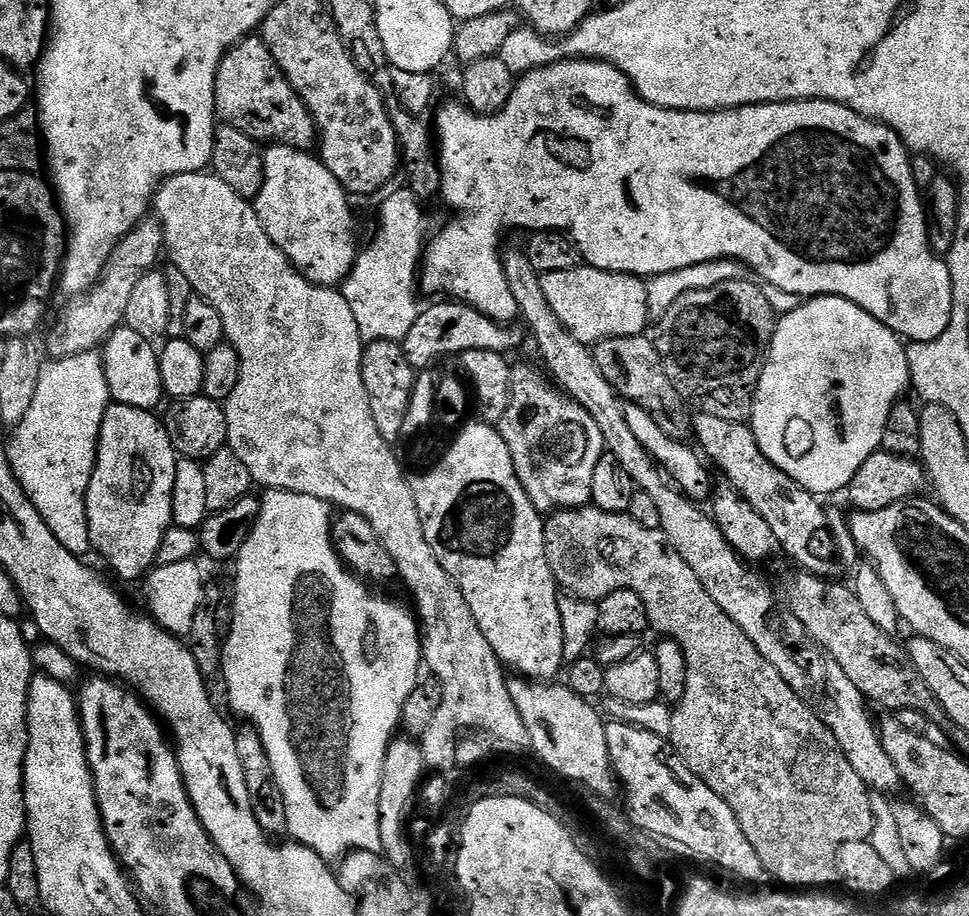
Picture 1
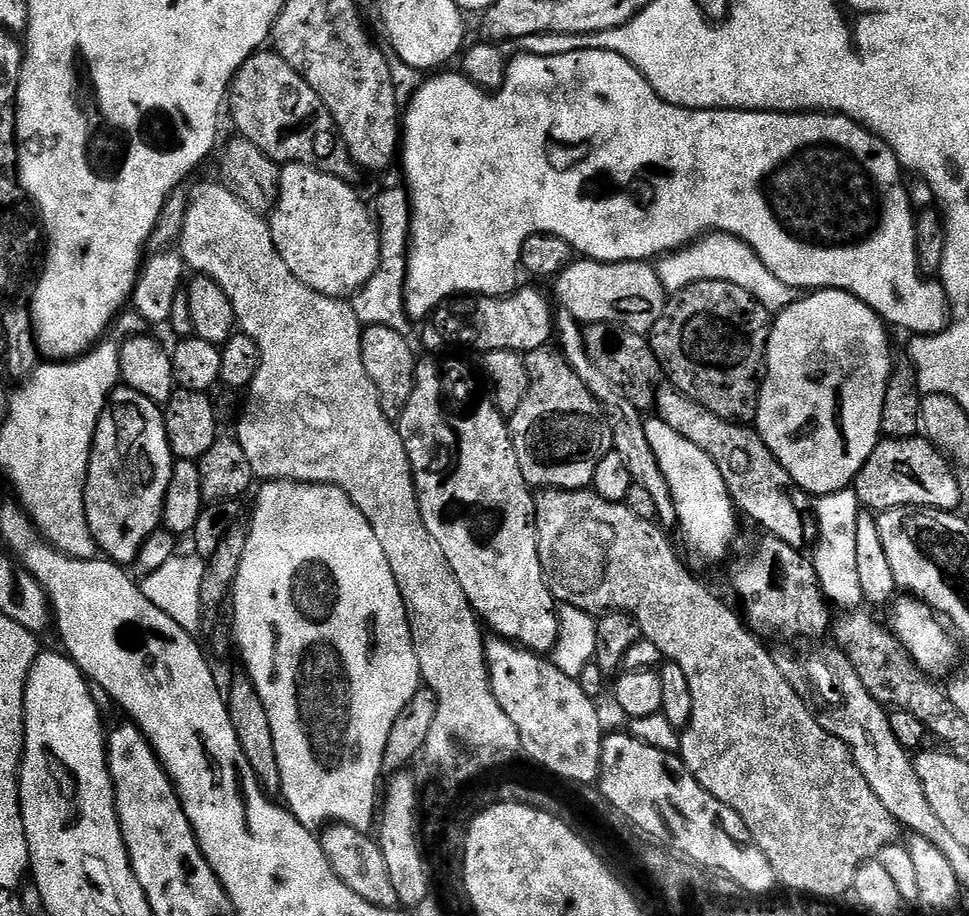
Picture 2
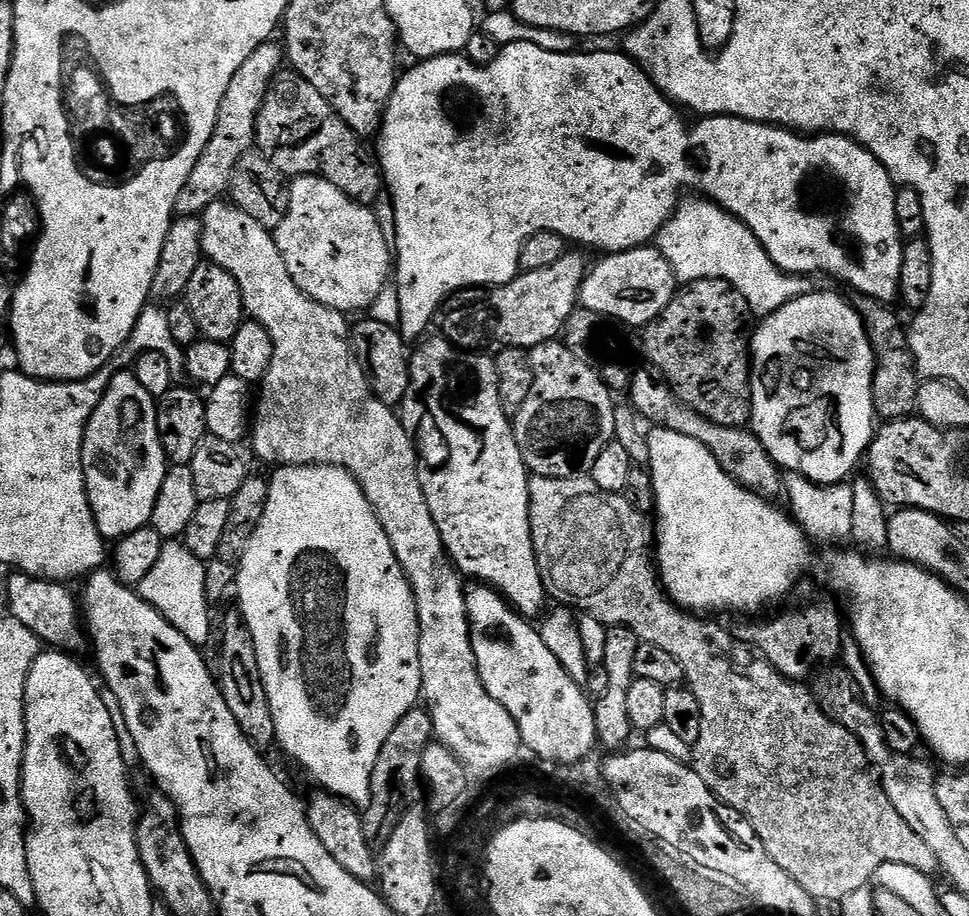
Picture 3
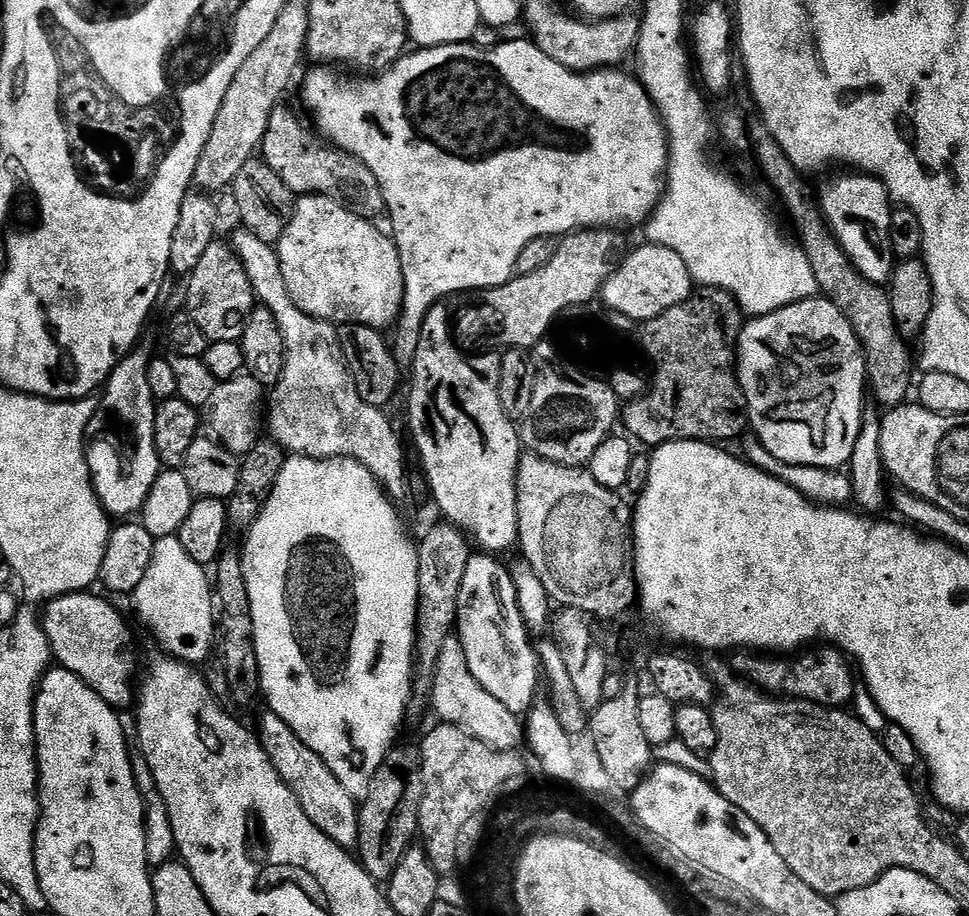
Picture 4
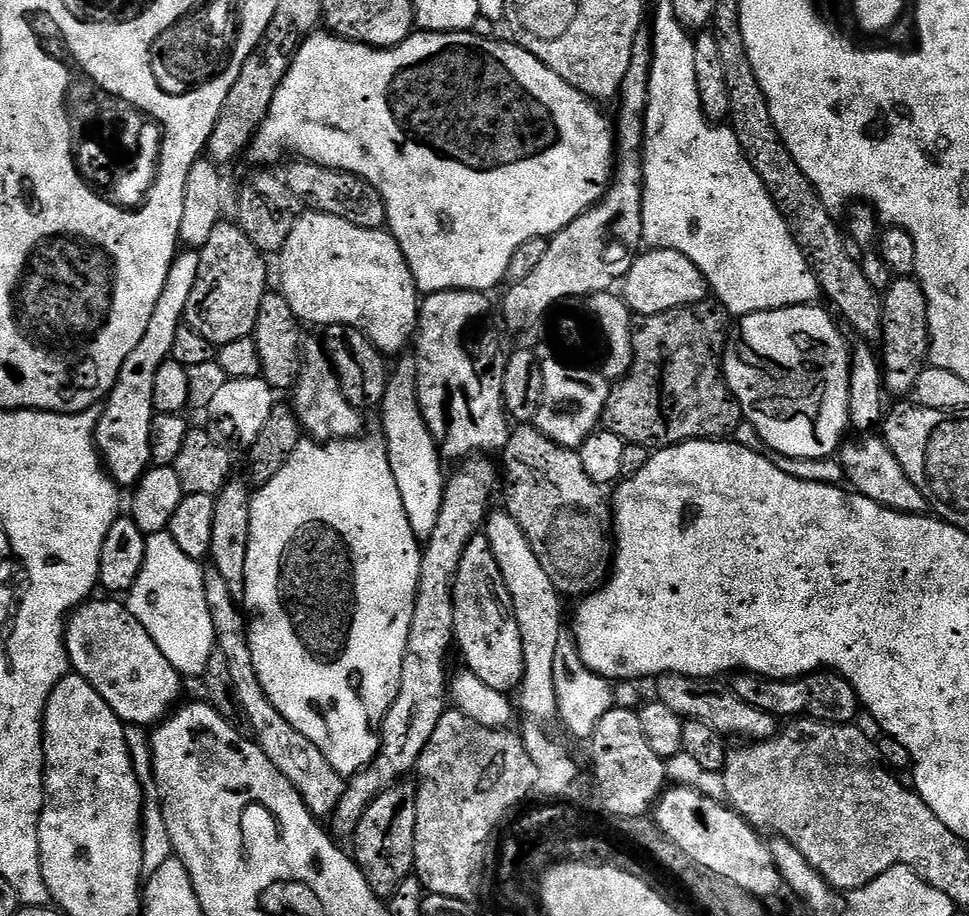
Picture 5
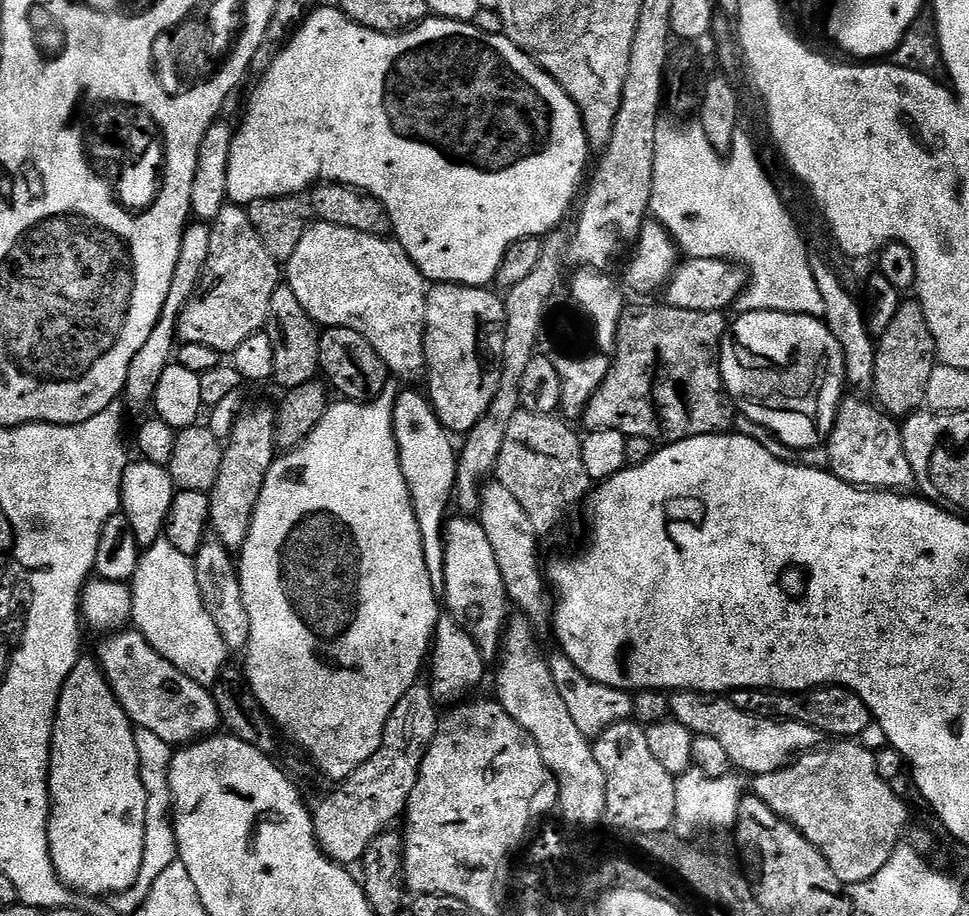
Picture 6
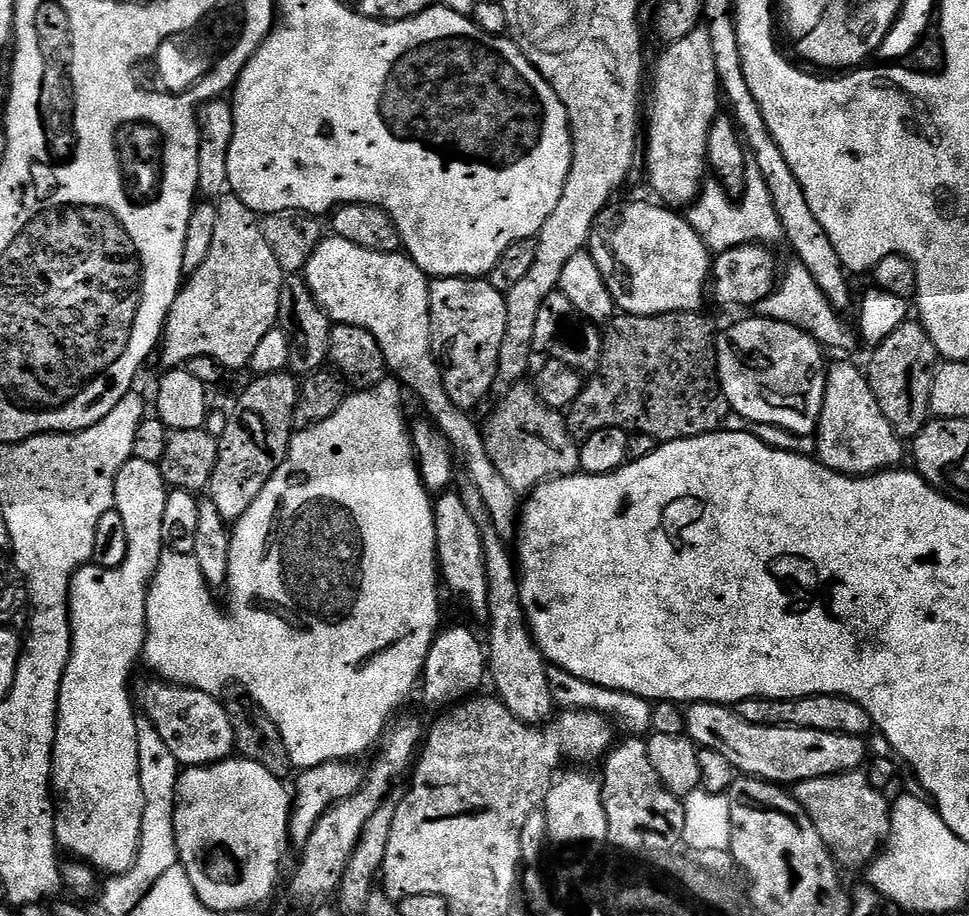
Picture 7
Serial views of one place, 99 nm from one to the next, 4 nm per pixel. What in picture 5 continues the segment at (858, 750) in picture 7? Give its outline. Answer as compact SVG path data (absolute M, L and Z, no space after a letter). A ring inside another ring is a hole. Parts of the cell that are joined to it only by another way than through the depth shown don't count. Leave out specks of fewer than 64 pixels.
M665 674L655 681L655 699L661 704L670 706L674 714L684 720L701 720L706 726L714 726L725 738L741 736L744 742L770 740L778 731L777 717L770 712L763 712L754 706L746 706L738 694L734 694L727 683L716 680L699 680L682 674Z

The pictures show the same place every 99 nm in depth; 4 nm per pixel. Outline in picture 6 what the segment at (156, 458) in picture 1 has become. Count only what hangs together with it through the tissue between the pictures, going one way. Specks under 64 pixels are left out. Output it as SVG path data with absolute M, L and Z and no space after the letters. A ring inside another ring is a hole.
M192 222L182 234L182 246L178 250L178 266L174 266L174 278L170 278L170 294L166 294L166 306L162 306L162 314L150 330L150 338L146 338L142 350L134 354L134 362L130 362L130 374L126 378L123 395L136 408L148 408L154 398L154 390L158 390L158 382L162 379L162 370L173 363L174 353L178 347L176 327L182 310L190 302L190 298L200 285L204 273L204 257L206 255L206 228L203 223Z

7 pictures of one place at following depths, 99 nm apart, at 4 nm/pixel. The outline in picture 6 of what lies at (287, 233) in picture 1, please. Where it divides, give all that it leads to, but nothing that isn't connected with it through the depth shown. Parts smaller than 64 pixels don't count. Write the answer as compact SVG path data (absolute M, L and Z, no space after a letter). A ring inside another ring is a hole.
M313 223L302 242L298 242L298 250L286 261L286 283L294 290L302 310L306 310L318 326L358 330L358 334L378 350L378 358L386 362L389 373L397 381L416 382L412 380L425 375L424 331L429 285L399 240L362 234L333 224Z

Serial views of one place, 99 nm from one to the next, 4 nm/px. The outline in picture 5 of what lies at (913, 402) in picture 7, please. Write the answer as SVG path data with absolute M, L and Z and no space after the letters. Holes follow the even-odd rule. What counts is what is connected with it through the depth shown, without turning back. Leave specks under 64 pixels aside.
M896 278L888 285L883 293L884 313L882 314L882 367L884 370L884 387L896 398L904 396L915 389L918 382L918 374L929 363L928 347L930 338L930 326L928 325L928 303L926 294L922 290L919 279Z

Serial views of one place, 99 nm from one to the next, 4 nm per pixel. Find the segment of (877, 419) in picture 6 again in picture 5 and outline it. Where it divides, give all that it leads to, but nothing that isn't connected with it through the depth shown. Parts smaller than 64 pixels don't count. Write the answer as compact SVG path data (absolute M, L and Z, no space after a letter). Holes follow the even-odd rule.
M876 434L857 440L860 440L857 444L845 443L838 452L838 461L844 468L847 483L852 483L851 487L861 496L878 502L884 508L915 516L925 515L929 511L927 498L920 493L918 486L914 486L914 482L910 482L906 470L902 470L902 462L894 458L894 450L890 450L888 443Z

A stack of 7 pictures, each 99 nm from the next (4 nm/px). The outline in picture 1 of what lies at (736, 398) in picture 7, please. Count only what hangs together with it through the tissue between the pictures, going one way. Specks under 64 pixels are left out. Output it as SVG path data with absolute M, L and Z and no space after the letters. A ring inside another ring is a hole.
M814 296L805 299L790 314L779 317L776 322L776 329L772 335L772 341L768 347L768 355L764 358L764 369L760 375L760 381L756 387L756 396L752 400L752 418L750 427L754 438L758 438L758 446L778 470L790 474L794 482L798 482L807 491L817 498L825 498L831 492L843 493L848 487L848 483L858 474L861 466L868 459L881 451L884 443L884 431L890 418L890 410L895 404L901 403L904 391L909 391L912 383L910 366L908 365L908 349L905 341L897 336L883 324L878 322L866 310L862 310L854 302L850 302L841 296Z

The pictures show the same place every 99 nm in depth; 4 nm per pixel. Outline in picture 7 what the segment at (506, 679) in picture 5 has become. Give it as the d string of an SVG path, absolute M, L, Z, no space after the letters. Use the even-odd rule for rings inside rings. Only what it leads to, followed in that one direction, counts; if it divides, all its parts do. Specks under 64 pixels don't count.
M445 490L435 497L432 513L434 514L434 534L436 535L436 562L438 575L443 587L464 599L464 604L472 612L487 613L488 583L484 565L484 543L474 522L462 502L459 491Z

